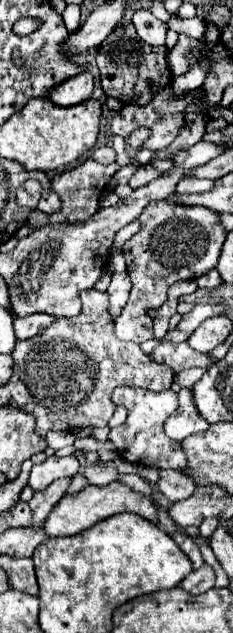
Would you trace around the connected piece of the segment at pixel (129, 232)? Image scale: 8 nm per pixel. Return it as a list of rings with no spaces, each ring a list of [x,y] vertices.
[[[135,220],[135,222],[131,222],[130,224],[122,228],[114,238],[114,242],[111,248],[111,255],[113,256],[121,252],[124,243],[134,234],[137,234],[137,230],[139,230],[139,228],[141,228],[141,226],[139,226],[139,220]]]

